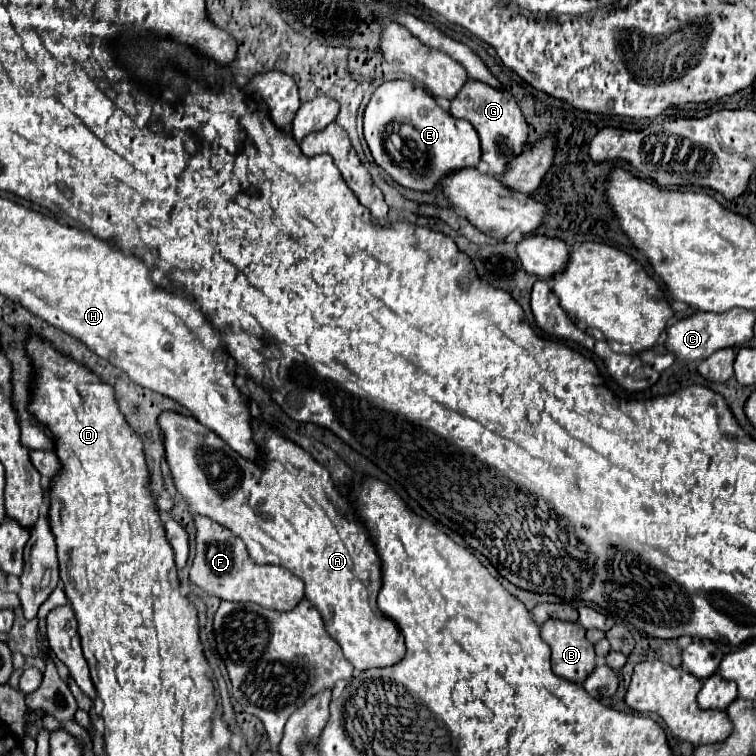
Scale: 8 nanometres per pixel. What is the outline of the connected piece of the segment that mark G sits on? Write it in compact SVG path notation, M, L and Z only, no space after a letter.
M469 79L461 87L461 91L451 99L449 113L453 113L459 119L471 121L471 125L475 127L475 131L479 133L479 139L481 139L483 161L487 161L489 171L495 173L495 177L499 177L499 173L505 171L505 165L509 161L513 161L525 149L527 123L509 91L499 91L487 83Z

